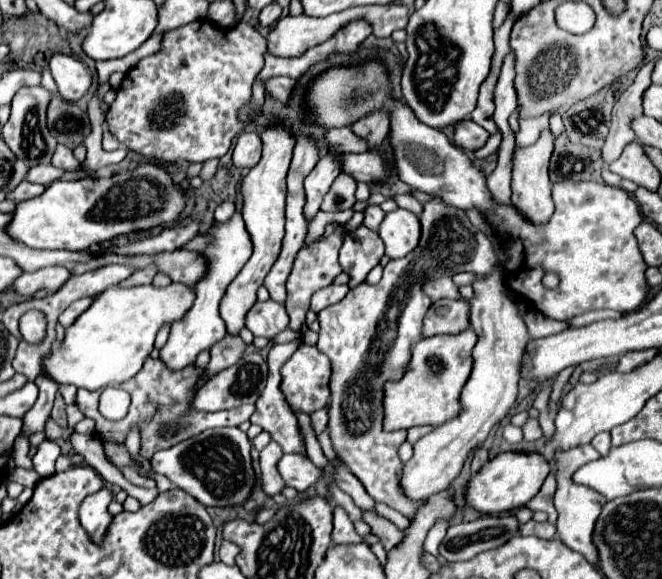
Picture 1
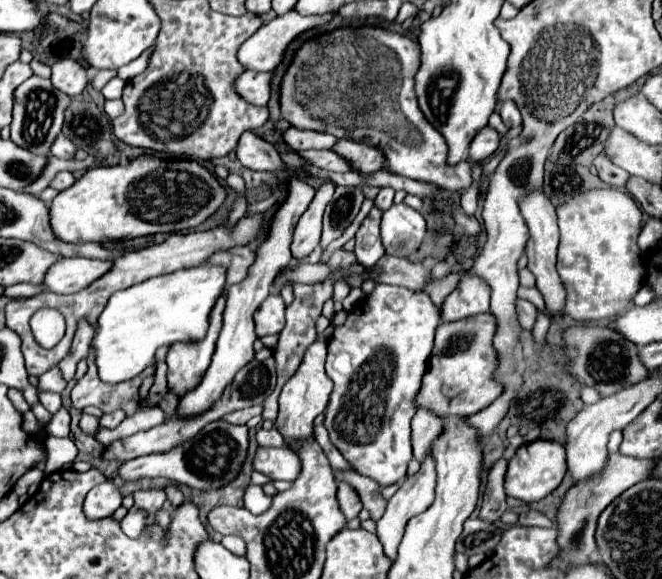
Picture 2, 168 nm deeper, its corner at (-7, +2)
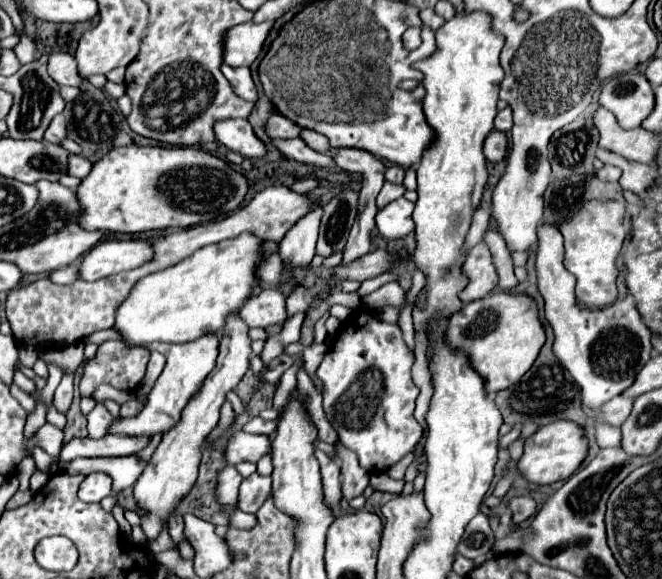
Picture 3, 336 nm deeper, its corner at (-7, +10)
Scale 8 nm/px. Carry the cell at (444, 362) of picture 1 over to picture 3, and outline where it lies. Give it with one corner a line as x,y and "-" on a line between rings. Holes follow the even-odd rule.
488,293
454,313
448,325
448,341
470,355
472,367
486,377
490,395
514,385
536,361
544,341
544,325
538,317
538,305
522,293

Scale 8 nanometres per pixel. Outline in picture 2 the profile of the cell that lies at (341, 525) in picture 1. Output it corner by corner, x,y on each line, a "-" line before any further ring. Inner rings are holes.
348,483
338,485
338,503
340,503
340,509
342,509
342,513
344,513
344,517
348,521
358,517
360,509
362,509
360,497
354,493
354,489

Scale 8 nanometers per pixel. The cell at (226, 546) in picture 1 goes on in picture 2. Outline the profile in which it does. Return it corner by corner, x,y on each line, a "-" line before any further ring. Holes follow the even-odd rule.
228,535
228,537
222,539
222,545
224,545
230,553
234,553
234,555
238,555
238,557
244,557
244,555
246,555
246,545
244,545
244,541
242,541
240,537

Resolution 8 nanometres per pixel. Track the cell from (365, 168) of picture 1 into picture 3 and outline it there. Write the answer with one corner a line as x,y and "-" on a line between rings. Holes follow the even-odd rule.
272,139
272,145
284,155
284,157
292,157
300,163
308,163
308,165
320,165
320,167
328,167
334,161
330,161
330,157
316,153
314,149
310,149
306,143
302,143
302,139

